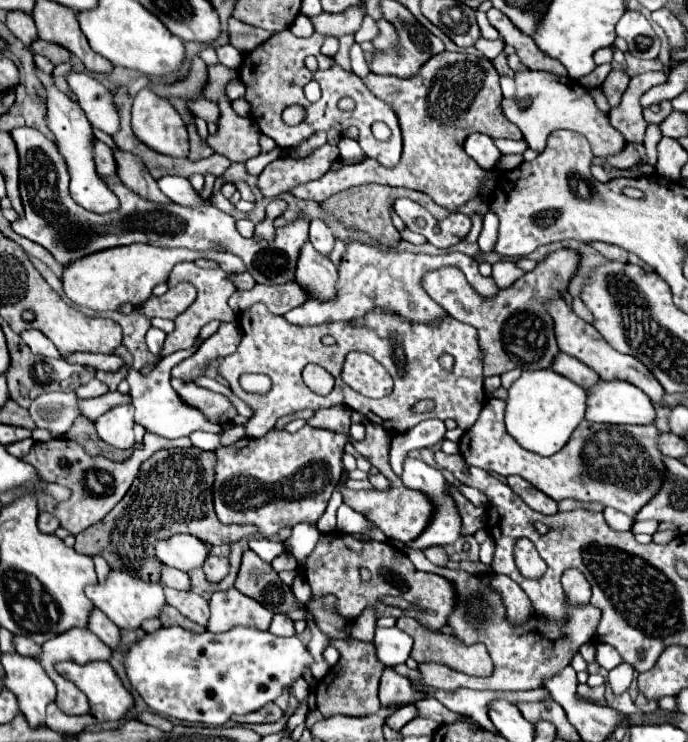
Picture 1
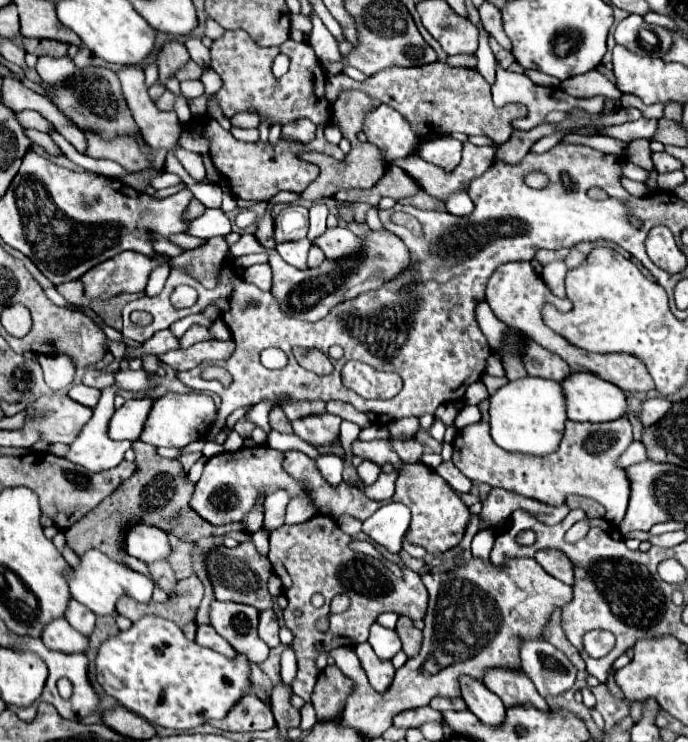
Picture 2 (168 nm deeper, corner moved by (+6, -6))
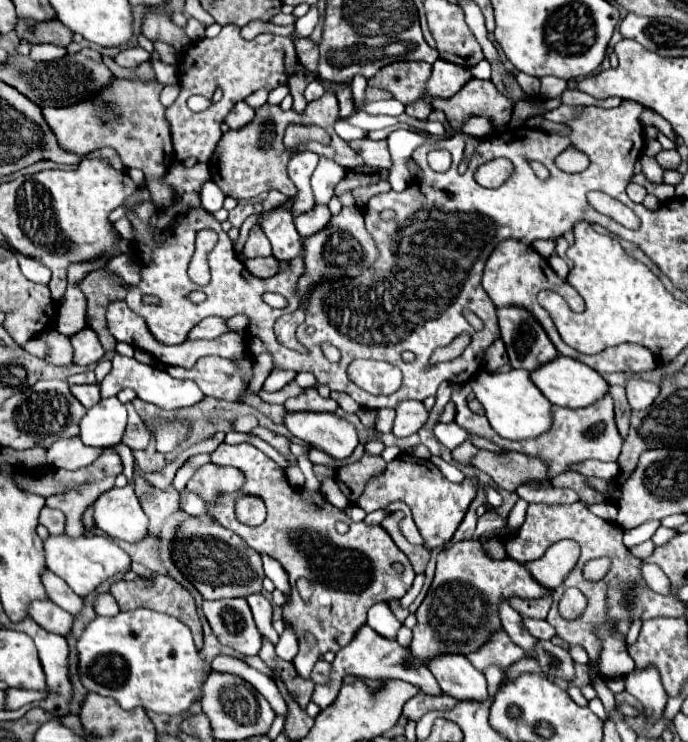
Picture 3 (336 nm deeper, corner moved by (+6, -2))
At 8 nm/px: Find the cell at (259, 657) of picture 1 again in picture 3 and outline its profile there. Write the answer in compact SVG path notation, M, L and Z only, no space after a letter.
M137 608L129 612L119 612L117 616L111 618L97 616L85 626L83 634L77 638L77 656L79 656L77 676L85 690L115 698L123 710L133 710L135 706L141 706L147 712L185 714L191 702L197 702L201 696L203 660L193 644L189 628L177 618L157 614L155 610Z

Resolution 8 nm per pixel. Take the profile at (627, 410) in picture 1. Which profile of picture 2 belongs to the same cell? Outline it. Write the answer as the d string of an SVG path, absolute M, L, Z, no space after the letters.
M573 372L563 380L567 416L573 422L611 422L627 416L627 396L615 384L589 372Z

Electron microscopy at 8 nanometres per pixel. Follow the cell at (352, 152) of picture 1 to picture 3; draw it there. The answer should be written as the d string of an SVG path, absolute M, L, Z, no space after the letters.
M345 120L335 122L333 128L335 128L335 132L337 132L345 142L355 140L355 138L367 138L367 134L369 134L367 130L361 130L361 128L357 128L357 126L351 126L351 124L345 122Z

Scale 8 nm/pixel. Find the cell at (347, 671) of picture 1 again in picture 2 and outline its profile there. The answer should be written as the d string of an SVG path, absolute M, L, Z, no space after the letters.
M327 666L325 670L321 670L311 696L317 720L335 720L343 712L349 694L353 694L353 680L349 676L341 674L337 666Z

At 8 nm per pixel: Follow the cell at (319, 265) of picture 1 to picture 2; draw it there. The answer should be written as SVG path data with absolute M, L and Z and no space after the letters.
M305 238L305 240L297 240L297 242L283 242L283 244L277 244L277 252L281 254L281 258L299 268L299 270L307 270L307 254L309 254L309 248L311 248L311 242Z

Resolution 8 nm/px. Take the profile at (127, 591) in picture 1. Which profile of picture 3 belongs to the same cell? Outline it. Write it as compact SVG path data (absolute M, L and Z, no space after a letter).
M67 534L59 536L49 536L43 542L45 548L45 564L61 576L75 594L85 596L93 592L103 580L113 576L115 572L123 572L131 566L131 558L127 556L125 550L121 550L115 540L105 538L105 536L81 536L81 538L69 538Z

